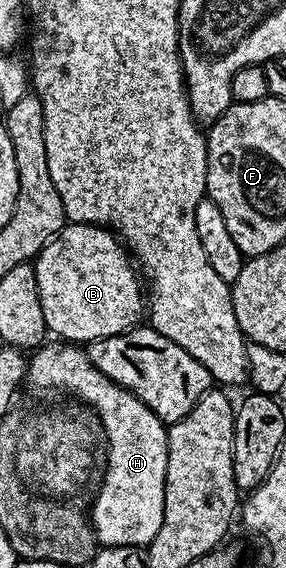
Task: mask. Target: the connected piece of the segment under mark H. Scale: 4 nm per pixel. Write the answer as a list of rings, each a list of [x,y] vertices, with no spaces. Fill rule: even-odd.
[[[75,343],[44,344],[30,354],[26,384],[43,393],[72,393],[76,402],[94,410],[107,433],[107,468],[89,510],[89,520],[100,546],[146,547],[161,531],[167,486],[168,426],[127,389],[109,379]]]

